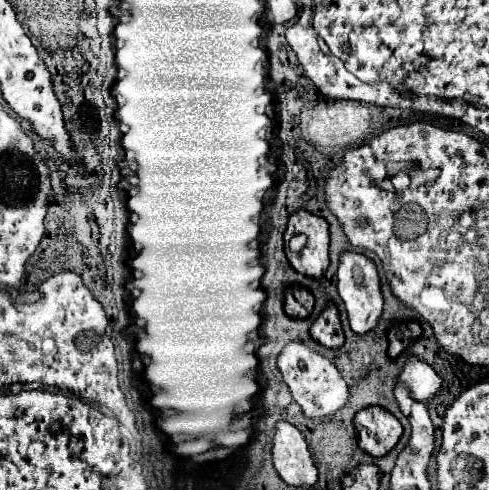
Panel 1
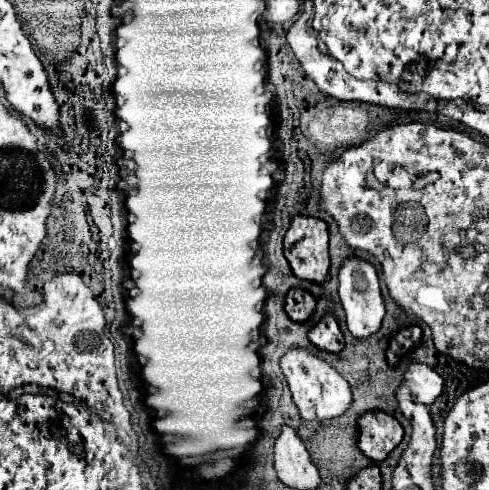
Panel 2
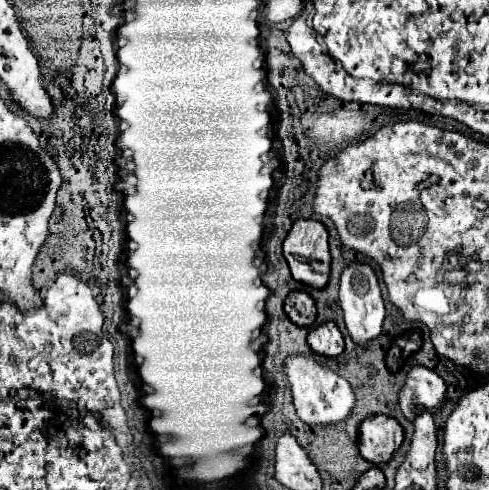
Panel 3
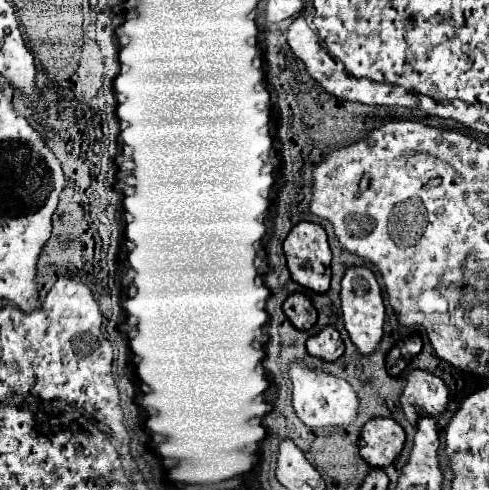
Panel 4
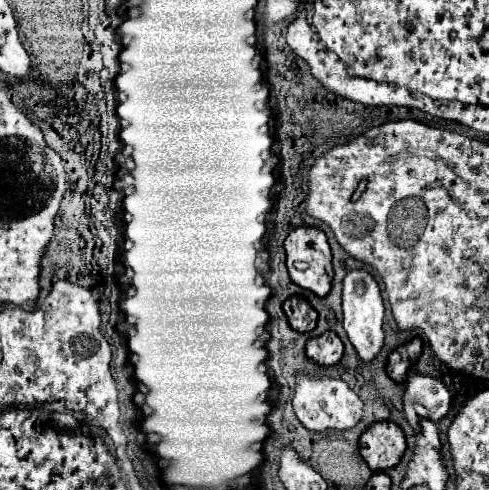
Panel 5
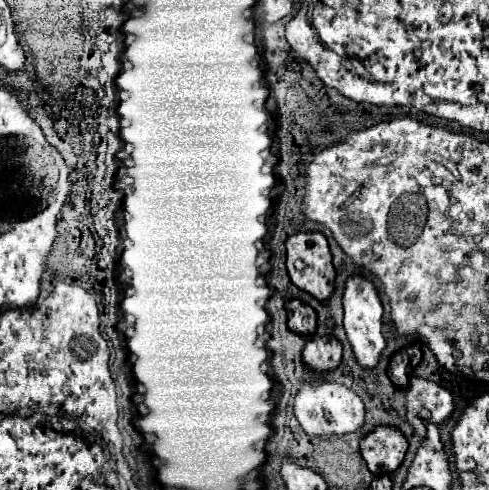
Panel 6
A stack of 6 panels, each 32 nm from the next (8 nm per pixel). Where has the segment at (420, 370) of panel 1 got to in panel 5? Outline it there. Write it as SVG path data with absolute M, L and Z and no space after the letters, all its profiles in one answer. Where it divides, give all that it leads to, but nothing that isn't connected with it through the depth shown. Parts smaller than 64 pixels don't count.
M412 372L406 380L406 390L416 398L420 406L426 410L426 418L432 422L442 420L450 412L450 392L446 386L430 376L422 376Z

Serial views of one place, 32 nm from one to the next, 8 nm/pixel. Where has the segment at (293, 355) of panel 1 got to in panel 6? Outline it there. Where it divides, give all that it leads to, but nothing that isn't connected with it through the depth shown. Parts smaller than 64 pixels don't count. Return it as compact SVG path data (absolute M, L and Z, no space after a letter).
M304 384L294 400L294 414L308 436L342 436L352 434L364 426L364 404L346 386L330 384Z

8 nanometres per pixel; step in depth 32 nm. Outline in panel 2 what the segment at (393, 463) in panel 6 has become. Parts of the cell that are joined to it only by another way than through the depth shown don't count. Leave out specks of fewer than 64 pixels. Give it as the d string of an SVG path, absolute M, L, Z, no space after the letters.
M368 412L358 420L358 448L374 462L382 462L400 444L404 430L386 412Z

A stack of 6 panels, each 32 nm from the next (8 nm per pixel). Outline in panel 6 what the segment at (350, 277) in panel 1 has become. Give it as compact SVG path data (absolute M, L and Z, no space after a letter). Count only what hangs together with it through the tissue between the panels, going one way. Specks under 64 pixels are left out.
M352 276L346 282L344 290L344 328L348 342L352 344L352 352L362 368L372 370L380 362L380 354L386 348L386 340L382 334L382 304L374 284L370 284L362 276Z

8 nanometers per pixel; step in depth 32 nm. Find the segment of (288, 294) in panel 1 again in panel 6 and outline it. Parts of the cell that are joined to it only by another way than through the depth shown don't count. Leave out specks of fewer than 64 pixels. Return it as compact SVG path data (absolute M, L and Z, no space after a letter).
M288 300L288 328L300 336L314 336L316 332L316 312L298 300Z

